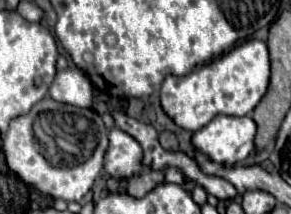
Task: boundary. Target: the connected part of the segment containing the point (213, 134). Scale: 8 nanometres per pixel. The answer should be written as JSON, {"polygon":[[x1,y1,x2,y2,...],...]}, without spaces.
{"polygon":[[215,116,205,128,197,130,191,138,191,144,209,160,235,166,243,162,253,152,255,122,249,116]]}

